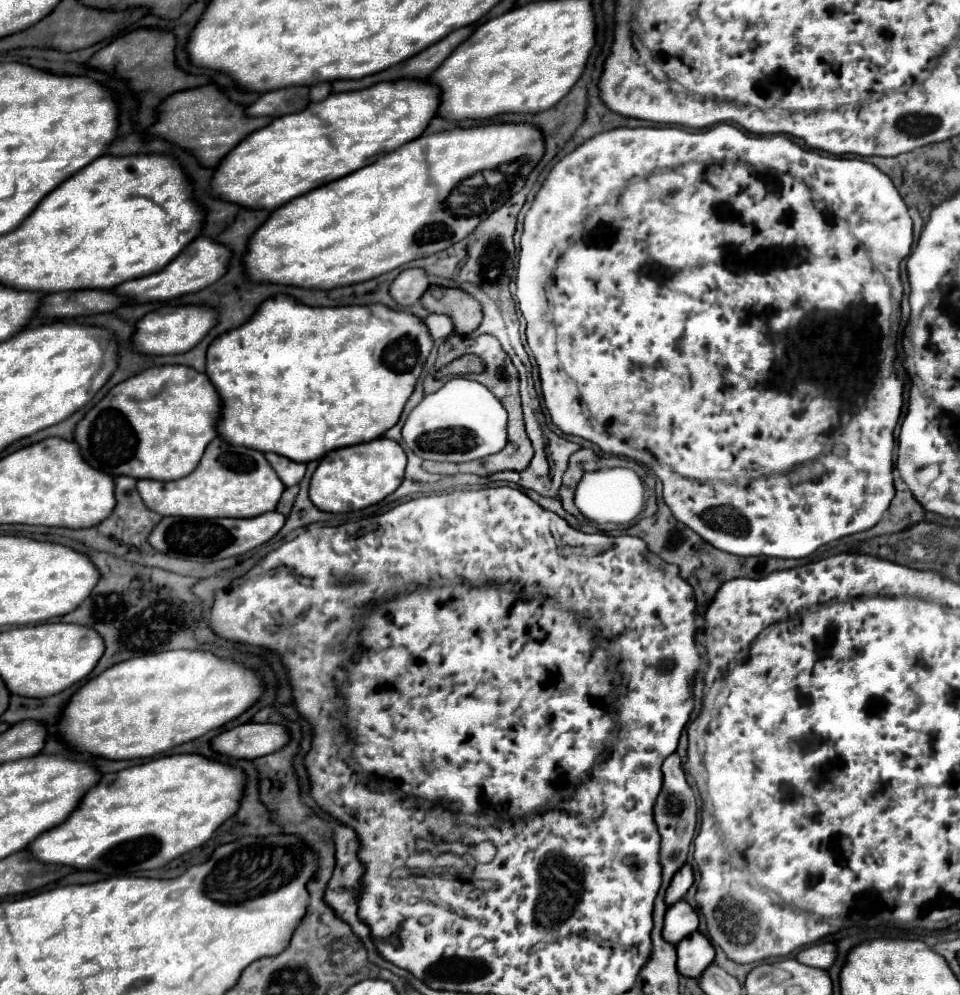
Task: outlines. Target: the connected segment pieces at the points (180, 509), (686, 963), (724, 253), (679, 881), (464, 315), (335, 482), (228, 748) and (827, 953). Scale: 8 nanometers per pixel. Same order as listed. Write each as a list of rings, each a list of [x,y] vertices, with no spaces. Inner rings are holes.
[[[216,437],[196,471],[176,481],[138,481],[138,493],[142,495],[148,509],[160,515],[174,517],[196,517],[196,519],[214,519],[214,517],[256,517],[276,509],[284,483],[276,477],[276,471],[268,465],[262,451],[230,445],[228,441]]]
[[[700,931],[682,939],[676,945],[676,949],[678,949],[678,971],[694,979],[702,975],[702,971],[714,961],[714,955],[716,955],[714,945]]]
[[[720,123],[704,131],[686,131],[677,126],[636,129],[618,127],[594,135],[586,143],[578,145],[572,153],[564,155],[552,167],[524,217],[524,233],[516,269],[516,299],[528,323],[526,337],[540,369],[542,395],[550,411],[550,419],[566,435],[578,435],[586,441],[592,441],[606,454],[624,456],[648,466],[662,481],[662,497],[672,515],[720,551],[728,551],[740,557],[768,555],[802,559],[812,555],[818,547],[826,543],[866,531],[882,519],[894,497],[894,427],[902,413],[904,383],[895,373],[894,361],[897,354],[892,345],[890,315],[900,307],[903,296],[900,263],[908,257],[910,245],[912,219],[908,215],[908,207],[904,205],[890,177],[876,169],[872,163],[808,151],[794,145],[787,135],[759,136],[742,133],[738,127],[728,123]],[[632,161],[642,161],[640,175],[638,171],[636,175],[632,175]],[[544,273],[550,273],[546,283]],[[876,321],[878,325],[890,325],[890,329],[880,331]],[[818,365],[824,365],[822,379],[818,379],[822,381],[822,393],[820,389],[806,387],[788,387],[788,395],[786,391],[768,391],[768,375],[806,375],[806,381],[810,381],[810,369],[818,369]]]
[[[686,863],[672,877],[672,883],[670,883],[668,891],[666,891],[666,905],[672,905],[678,899],[682,899],[686,895],[686,891],[690,889],[692,883],[694,883],[694,873],[692,873],[692,867]]]
[[[430,285],[422,295],[422,305],[430,313],[450,315],[454,321],[456,333],[472,333],[482,323],[482,305],[462,289]]]
[[[386,437],[352,445],[346,449],[342,447],[328,451],[312,475],[310,499],[316,507],[320,507],[320,511],[328,511],[328,513],[358,511],[374,503],[380,503],[384,497],[388,497],[402,483],[404,469],[406,469],[404,449],[396,441]],[[338,451],[342,453],[350,451],[350,455],[338,455]]]
[[[244,723],[210,741],[212,751],[232,759],[258,759],[288,743],[288,731],[274,723]]]
[[[818,943],[808,949],[802,949],[796,959],[808,967],[818,969],[830,969],[830,965],[836,961],[836,945],[832,943]]]

